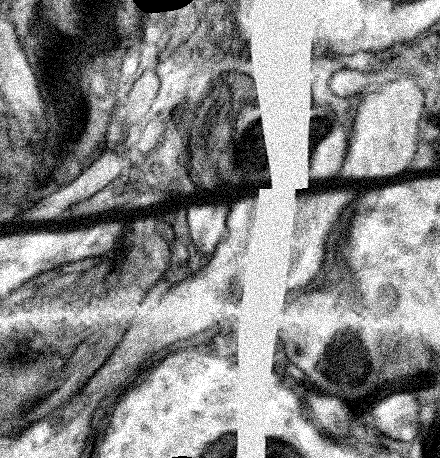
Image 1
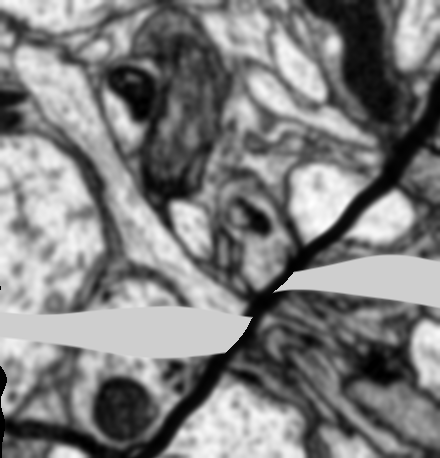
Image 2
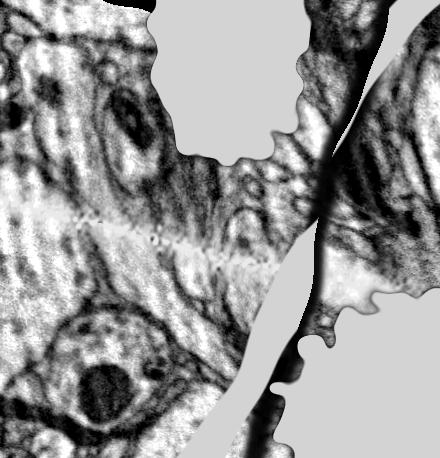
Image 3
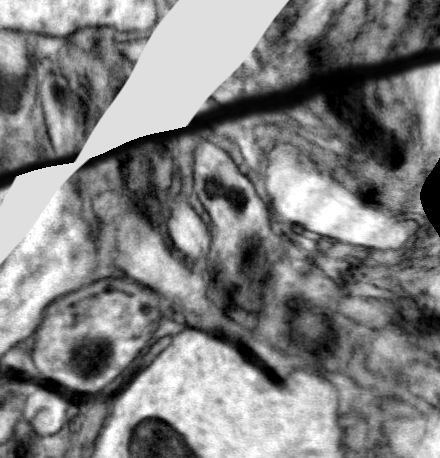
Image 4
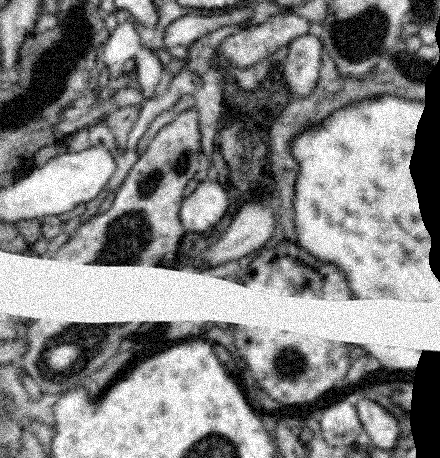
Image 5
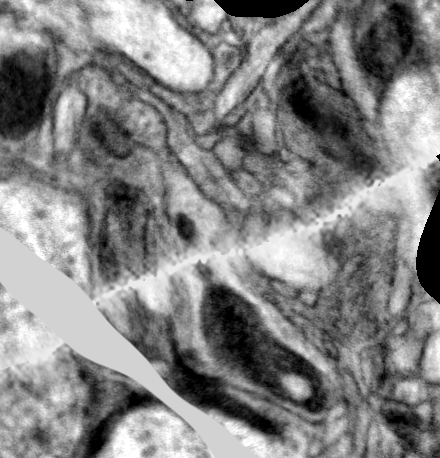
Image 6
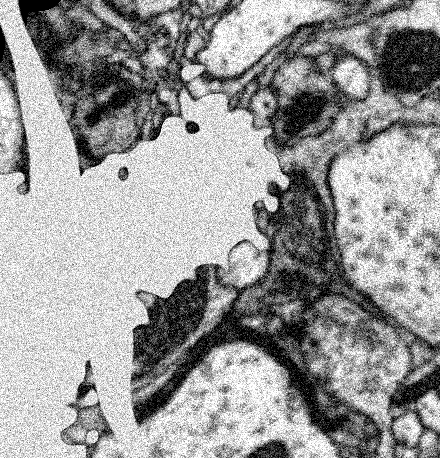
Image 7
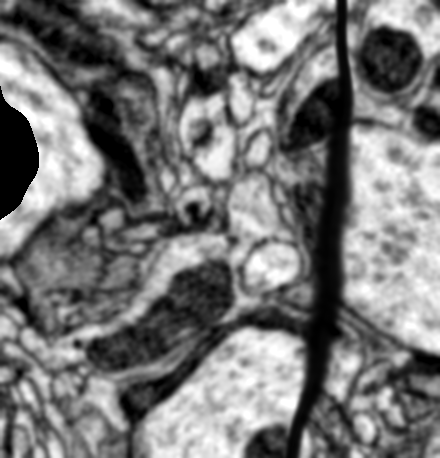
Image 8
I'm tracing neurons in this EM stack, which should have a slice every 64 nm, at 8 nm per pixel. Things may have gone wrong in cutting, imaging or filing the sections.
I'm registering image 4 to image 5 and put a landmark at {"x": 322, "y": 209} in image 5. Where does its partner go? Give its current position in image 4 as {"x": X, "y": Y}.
{"x": 65, "y": 251}

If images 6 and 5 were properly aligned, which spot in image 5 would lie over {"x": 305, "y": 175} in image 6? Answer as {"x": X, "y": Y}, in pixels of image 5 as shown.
{"x": 78, "y": 115}

